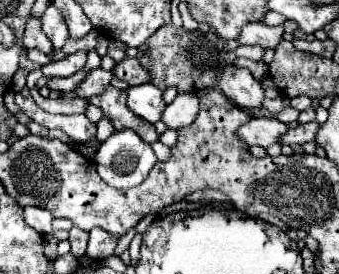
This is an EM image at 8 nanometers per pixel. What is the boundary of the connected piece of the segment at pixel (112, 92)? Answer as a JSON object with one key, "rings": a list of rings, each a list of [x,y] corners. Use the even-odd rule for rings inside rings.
{"rings":[[[108,85],[104,89],[104,93],[100,93],[96,97],[90,97],[88,101],[104,111],[104,117],[108,117],[112,121],[116,131],[134,129],[146,143],[158,141],[158,133],[156,133],[154,125],[144,123],[144,119],[140,119],[140,117],[132,115],[132,111],[128,111],[128,107],[126,107],[126,91],[120,91],[116,87]]]}

